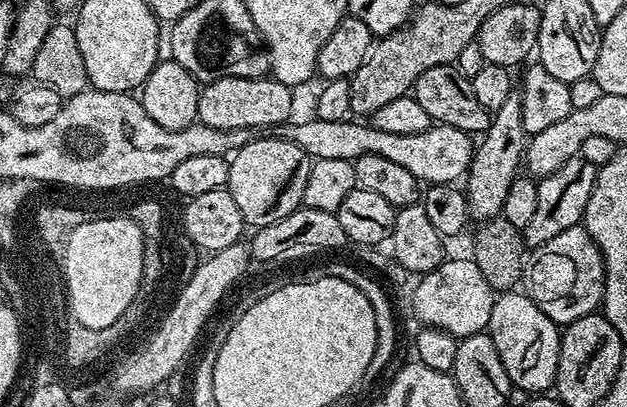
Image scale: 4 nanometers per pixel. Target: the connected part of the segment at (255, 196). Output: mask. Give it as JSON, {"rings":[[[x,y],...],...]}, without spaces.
{"rings":[[[254,137],[242,150],[231,156],[228,168],[230,177],[226,189],[238,204],[245,224],[257,229],[282,221],[288,214],[301,208],[312,160],[297,143],[289,139]]]}

